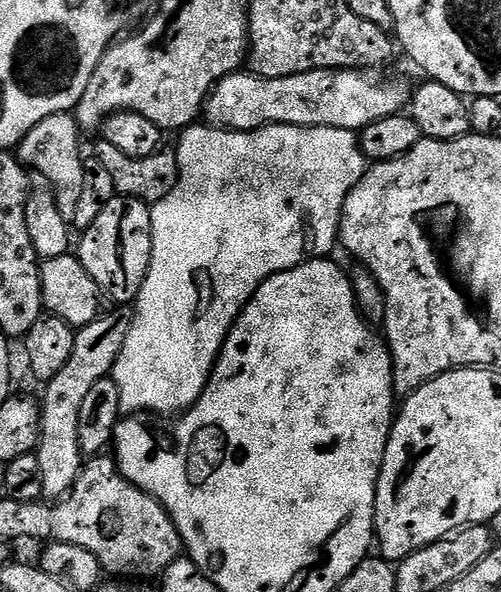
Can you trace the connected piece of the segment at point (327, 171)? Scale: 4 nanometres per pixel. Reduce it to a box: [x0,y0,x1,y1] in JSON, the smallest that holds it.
[111,123,366,415]

